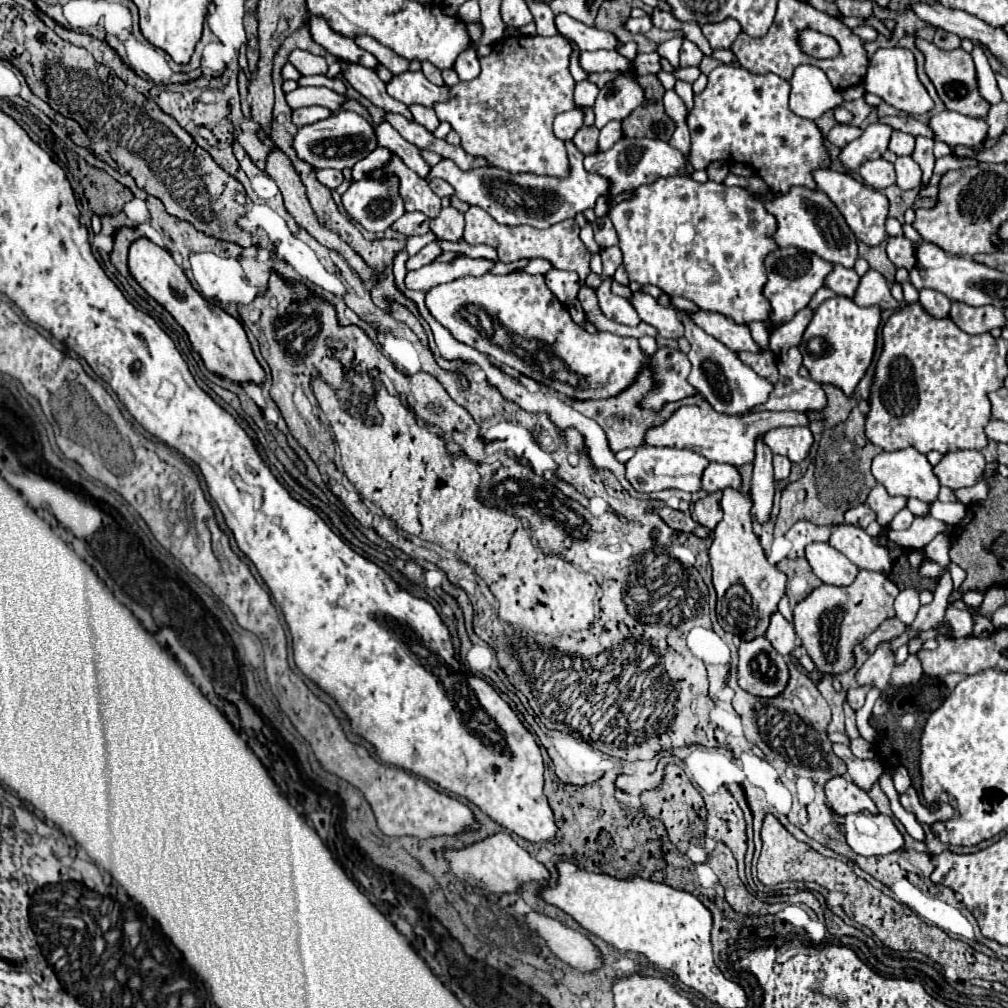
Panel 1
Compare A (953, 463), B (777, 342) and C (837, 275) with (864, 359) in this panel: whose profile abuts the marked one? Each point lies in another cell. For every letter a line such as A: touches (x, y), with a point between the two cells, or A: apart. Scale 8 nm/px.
A: apart
B: touches (805, 327)
C: touches (845, 296)

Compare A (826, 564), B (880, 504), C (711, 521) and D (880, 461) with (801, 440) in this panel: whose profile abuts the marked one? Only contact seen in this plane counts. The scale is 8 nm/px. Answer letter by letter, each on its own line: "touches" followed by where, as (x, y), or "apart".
A: apart
B: apart
C: apart
D: apart

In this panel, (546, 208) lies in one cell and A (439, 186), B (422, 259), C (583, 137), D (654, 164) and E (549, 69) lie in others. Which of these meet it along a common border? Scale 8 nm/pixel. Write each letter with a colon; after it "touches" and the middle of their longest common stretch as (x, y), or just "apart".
A: touches (446, 181)
B: apart
C: touches (578, 148)
D: touches (598, 173)
E: touches (539, 174)

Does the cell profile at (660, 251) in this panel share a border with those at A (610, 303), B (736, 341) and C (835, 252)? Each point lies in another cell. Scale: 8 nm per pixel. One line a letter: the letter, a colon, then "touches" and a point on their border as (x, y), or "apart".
A: apart
B: touches (725, 316)
C: touches (774, 220)

